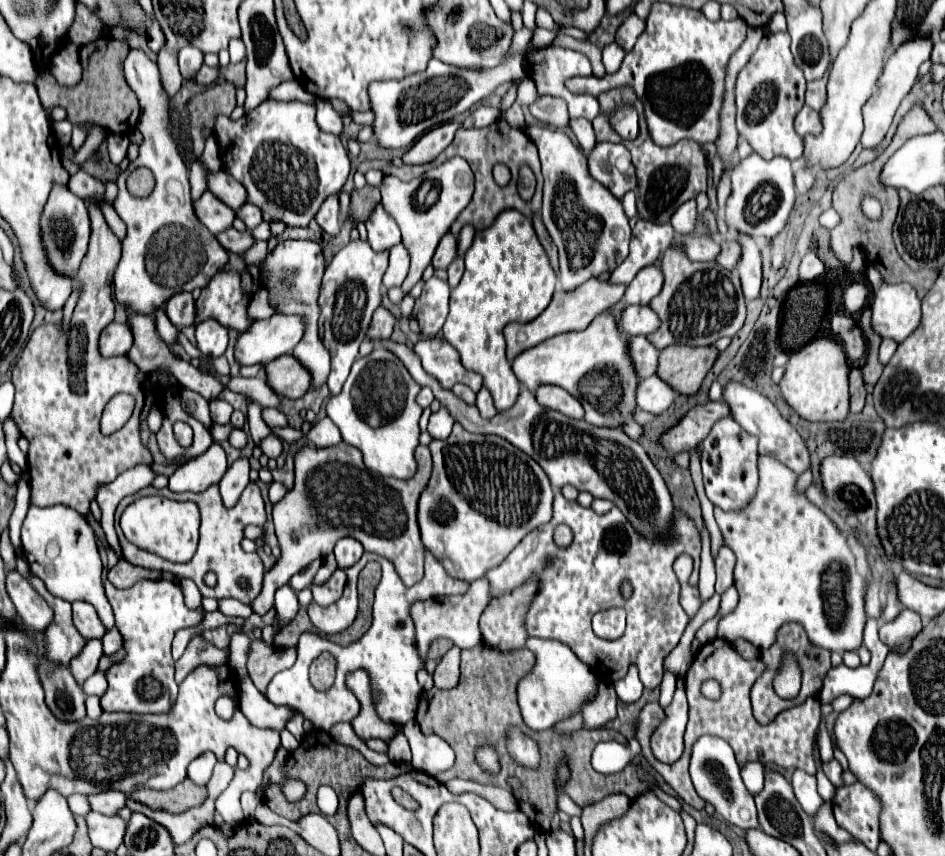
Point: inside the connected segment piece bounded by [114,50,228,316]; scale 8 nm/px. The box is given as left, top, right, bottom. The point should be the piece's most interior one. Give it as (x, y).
(157, 262)

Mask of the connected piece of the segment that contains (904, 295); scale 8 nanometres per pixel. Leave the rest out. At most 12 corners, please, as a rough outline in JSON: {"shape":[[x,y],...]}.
{"shape":[[873,266],[872,328],[902,342],[920,324],[920,298],[906,282],[882,282]]}

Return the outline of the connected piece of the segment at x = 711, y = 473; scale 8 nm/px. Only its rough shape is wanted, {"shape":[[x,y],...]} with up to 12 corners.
{"shape":[[734,418],[702,442],[714,506],[744,508],[758,484],[758,444]]}

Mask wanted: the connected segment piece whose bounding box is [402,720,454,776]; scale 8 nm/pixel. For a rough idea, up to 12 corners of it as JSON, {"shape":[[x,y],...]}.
{"shape":[[414,720],[402,728],[412,766],[434,776],[454,764],[454,750],[424,736]]}

